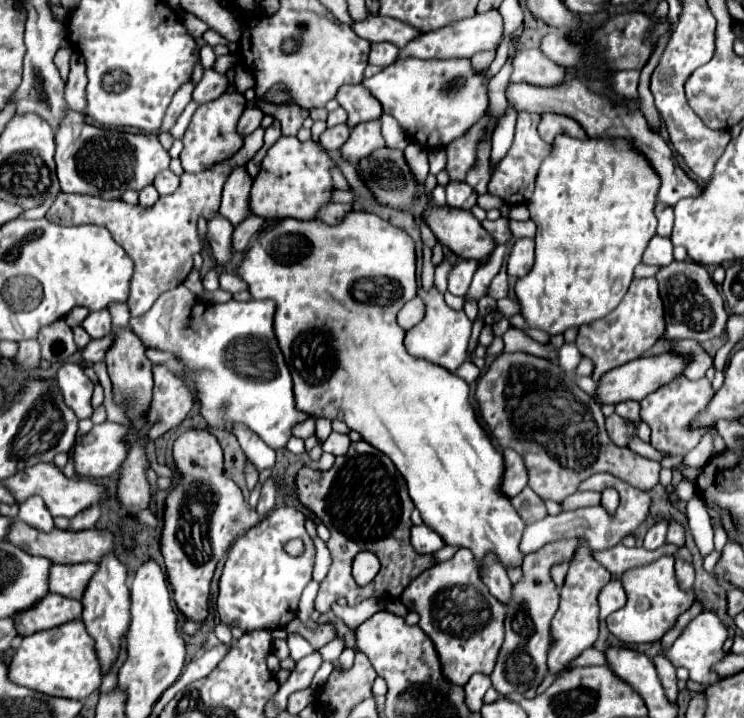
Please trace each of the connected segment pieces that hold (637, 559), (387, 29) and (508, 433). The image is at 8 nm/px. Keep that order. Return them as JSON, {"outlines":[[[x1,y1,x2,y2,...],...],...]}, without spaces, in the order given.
{"outlines":[[[617,544,615,548,607,548,607,552,591,550,591,556,595,556,595,560,603,564,611,574,623,574,625,570,649,564,657,560,659,556,675,556,677,550,679,548,675,548,673,544,663,544,655,552,649,552,645,548,627,548,623,544]],[[369,16,363,22,355,22,353,30,367,42,391,42,397,48,403,48,411,40,415,40,415,36,421,36,421,32,411,24,403,24,403,20,391,20,383,16]],[[501,352,493,364,481,374,475,388,475,398,479,404,479,412,487,422,491,434,499,442,501,450,513,448,523,456,529,474,529,488,537,492,541,498,549,498,555,502,563,502,571,496,577,486,595,472,609,472,631,486,639,486,641,490,651,490,659,482,661,464,649,458,643,458,629,448,615,446,605,432,605,416,601,412,601,404,585,394,559,364,537,358,527,352]]]}

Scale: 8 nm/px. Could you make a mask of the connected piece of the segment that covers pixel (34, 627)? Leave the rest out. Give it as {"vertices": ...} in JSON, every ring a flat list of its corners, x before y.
{"vertices":[[47,594,39,604,19,612,15,616,15,628,19,628,19,636,29,636,39,630,49,630,59,624,81,618,83,606,79,600,71,600,59,594]]}

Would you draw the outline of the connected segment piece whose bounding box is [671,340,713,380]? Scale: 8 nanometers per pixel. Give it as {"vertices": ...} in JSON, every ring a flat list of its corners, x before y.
{"vertices":[[671,340,671,352,689,358,689,366,685,368,685,376,691,380,703,378,707,368,713,366,713,358,709,352,695,340]]}

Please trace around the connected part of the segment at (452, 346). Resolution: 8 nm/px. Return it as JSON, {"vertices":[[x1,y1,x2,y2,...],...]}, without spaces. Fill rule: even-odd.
{"vertices":[[419,288,417,296,423,298,425,302,425,318,415,324,411,330,407,330,407,336,405,336,405,348,411,356,417,356,417,358,423,358,431,364,437,364,441,368,447,368,451,372,455,372,459,368,459,364,465,362,467,358,467,344,469,344,469,336,471,336,471,320,465,316,465,312,459,312,459,310,453,310,445,304,443,300,443,294,437,292,435,288,431,288,429,292,423,292]]}

